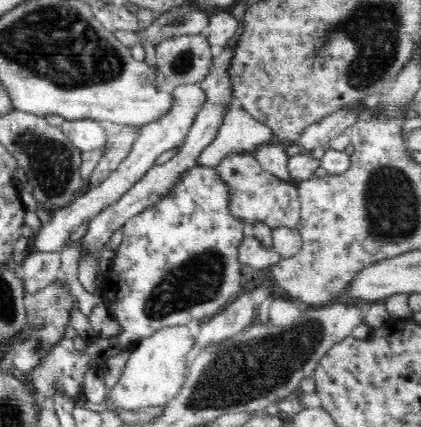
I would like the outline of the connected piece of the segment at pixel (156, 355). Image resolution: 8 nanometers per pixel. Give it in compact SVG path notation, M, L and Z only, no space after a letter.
M176 325L157 330L152 336L138 340L132 347L119 381L113 387L107 387L106 400L95 406L96 410L123 408L140 411L152 406L166 407L180 392L188 364L195 353L196 339L190 335L186 325Z

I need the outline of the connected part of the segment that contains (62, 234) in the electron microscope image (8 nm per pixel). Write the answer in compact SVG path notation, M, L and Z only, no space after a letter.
M186 84L178 86L171 94L173 108L158 121L142 126L139 132L139 137L132 145L128 156L119 164L119 167L111 174L111 176L104 180L100 185L90 185L88 188L82 190L80 194L68 204L56 210L50 221L42 223L40 228L34 232L32 239L29 242L28 252L62 252L66 242L70 240L70 236L80 228L82 222L86 222L94 218L105 206L112 204L123 196L136 182L144 178L144 174L154 166L156 158L170 150L178 144L184 142L187 137L194 119L201 110L205 100L206 94L202 91L199 84Z

